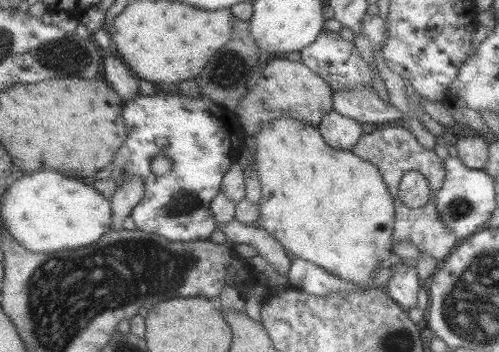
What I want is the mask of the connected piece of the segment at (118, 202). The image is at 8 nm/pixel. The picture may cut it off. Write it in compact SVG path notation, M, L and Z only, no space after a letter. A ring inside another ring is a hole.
M135 175L126 176L121 187L113 193L110 201L110 228L112 230L121 229L123 220L130 216L131 209L139 202L143 196L143 181Z

